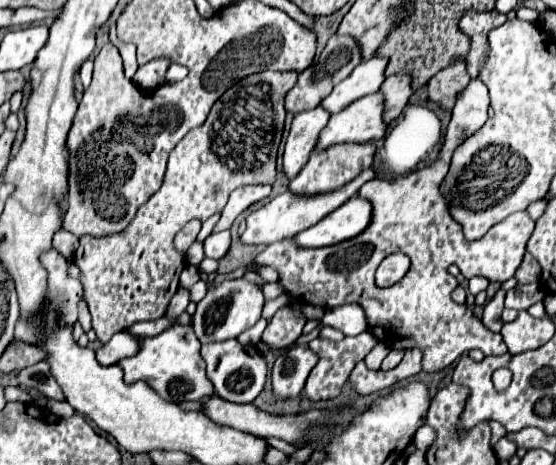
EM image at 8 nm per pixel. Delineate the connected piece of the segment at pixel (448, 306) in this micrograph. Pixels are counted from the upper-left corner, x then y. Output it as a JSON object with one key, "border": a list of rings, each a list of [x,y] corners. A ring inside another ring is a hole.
{"border":[[[478,78],[472,79],[468,88],[458,96],[444,146],[428,168],[398,178],[374,178],[360,188],[358,194],[374,206],[372,224],[360,236],[318,250],[302,248],[288,238],[270,244],[258,254],[256,262],[274,266],[280,274],[282,288],[300,302],[320,308],[338,308],[350,302],[360,304],[368,318],[368,330],[380,342],[386,342],[388,348],[404,350],[408,346],[424,352],[422,366],[426,372],[432,368],[436,368],[436,372],[448,368],[460,354],[470,352],[472,348],[482,350],[484,356],[500,356],[508,352],[500,333],[484,328],[480,318],[476,318],[468,306],[452,302],[450,292],[454,290],[454,276],[448,274],[448,266],[458,264],[466,280],[482,276],[488,282],[506,282],[522,262],[526,242],[534,232],[534,220],[526,212],[512,214],[492,226],[486,236],[470,242],[464,238],[462,226],[450,216],[448,204],[440,192],[440,184],[450,168],[452,152],[484,126],[488,120],[488,106],[488,88]],[[392,252],[406,254],[412,266],[404,282],[382,290],[374,284],[374,272]]]}

